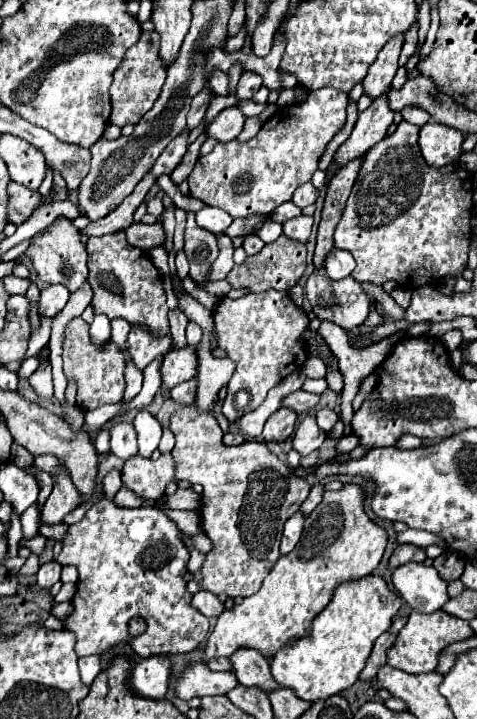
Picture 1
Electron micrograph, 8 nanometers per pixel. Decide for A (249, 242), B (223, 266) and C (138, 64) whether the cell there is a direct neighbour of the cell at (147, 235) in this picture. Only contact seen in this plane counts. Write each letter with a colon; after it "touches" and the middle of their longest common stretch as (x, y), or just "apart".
A: apart
B: apart
C: apart

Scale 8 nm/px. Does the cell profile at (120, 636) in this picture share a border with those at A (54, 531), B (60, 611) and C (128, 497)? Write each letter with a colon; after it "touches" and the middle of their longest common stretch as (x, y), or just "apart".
A: touches (65, 534)
B: touches (72, 611)
C: touches (125, 506)

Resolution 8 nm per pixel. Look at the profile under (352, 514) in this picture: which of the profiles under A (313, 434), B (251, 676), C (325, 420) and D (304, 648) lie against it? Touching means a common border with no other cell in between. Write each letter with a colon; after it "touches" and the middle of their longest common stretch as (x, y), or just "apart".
A: apart
B: touches (252, 648)
C: apart
D: touches (318, 613)

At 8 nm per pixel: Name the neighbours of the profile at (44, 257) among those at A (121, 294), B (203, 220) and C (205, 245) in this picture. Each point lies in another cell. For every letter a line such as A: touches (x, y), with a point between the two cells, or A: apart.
A: touches (87, 262)
B: apart
C: apart

